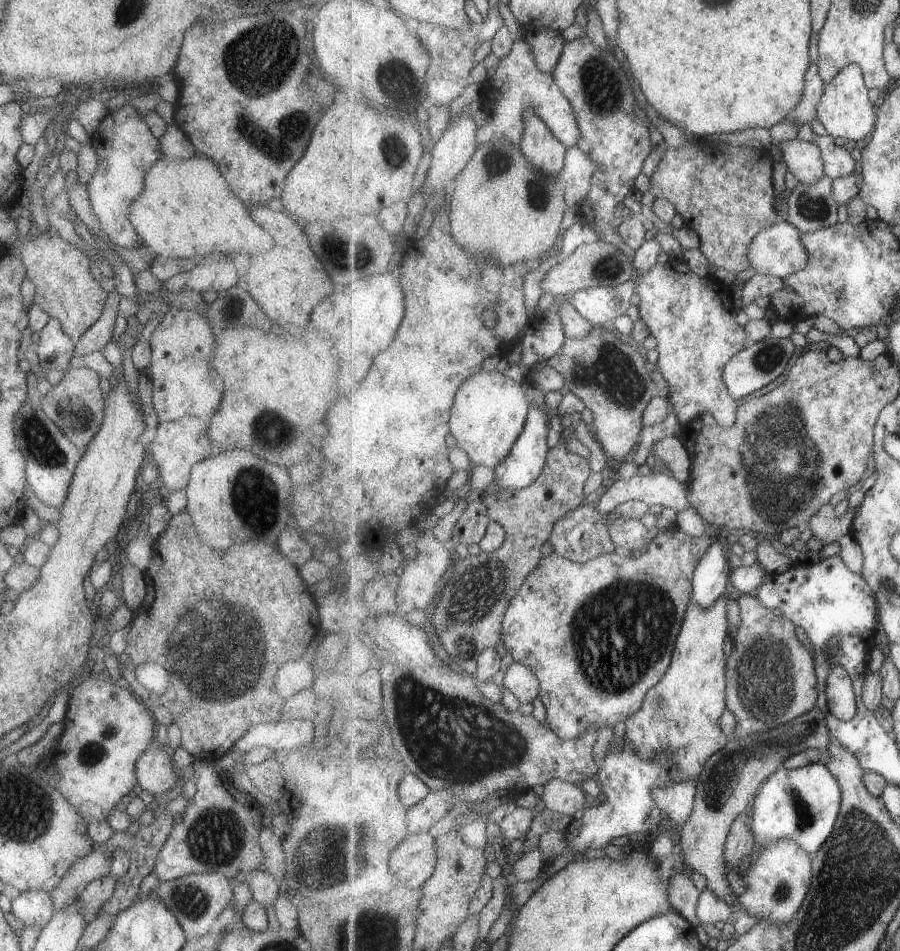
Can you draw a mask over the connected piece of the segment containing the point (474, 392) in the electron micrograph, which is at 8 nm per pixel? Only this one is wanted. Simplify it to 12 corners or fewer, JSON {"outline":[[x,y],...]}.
{"outline":[[503,371],[459,388],[457,446],[493,470],[522,436],[532,406]]}

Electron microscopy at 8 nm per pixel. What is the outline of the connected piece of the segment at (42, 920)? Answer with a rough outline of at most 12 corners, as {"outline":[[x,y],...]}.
{"outline":[[27,890],[11,901],[24,927],[43,929],[54,914],[43,890]]}

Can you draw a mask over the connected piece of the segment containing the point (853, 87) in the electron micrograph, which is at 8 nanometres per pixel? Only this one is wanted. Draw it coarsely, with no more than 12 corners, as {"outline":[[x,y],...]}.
{"outline":[[849,64],[817,111],[827,135],[865,140],[878,123],[861,66]]}

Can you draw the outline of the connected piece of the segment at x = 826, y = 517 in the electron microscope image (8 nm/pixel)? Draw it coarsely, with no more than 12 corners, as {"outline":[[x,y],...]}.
{"outline":[[827,504],[808,523],[824,545],[852,532],[857,509]]}

